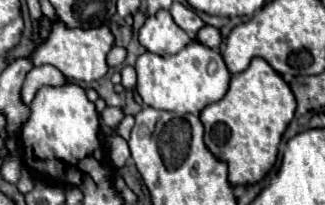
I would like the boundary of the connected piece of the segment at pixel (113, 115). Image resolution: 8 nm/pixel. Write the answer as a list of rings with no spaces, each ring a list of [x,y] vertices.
[[[106,107],[100,115],[102,125],[108,125],[108,127],[116,127],[122,119],[124,119],[124,109],[122,107]]]

